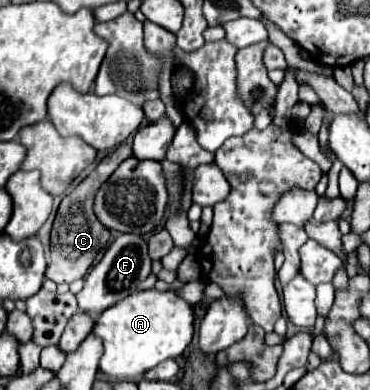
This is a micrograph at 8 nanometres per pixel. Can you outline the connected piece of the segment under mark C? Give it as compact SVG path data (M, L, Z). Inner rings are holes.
M122 143L112 153L108 153L96 165L96 169L80 185L76 185L76 189L70 195L62 199L52 227L52 261L50 267L46 269L46 277L52 279L54 283L72 283L84 277L102 259L112 233L94 215L94 195L102 187L102 183L116 171L116 167L130 155L132 155L132 147L128 143Z

